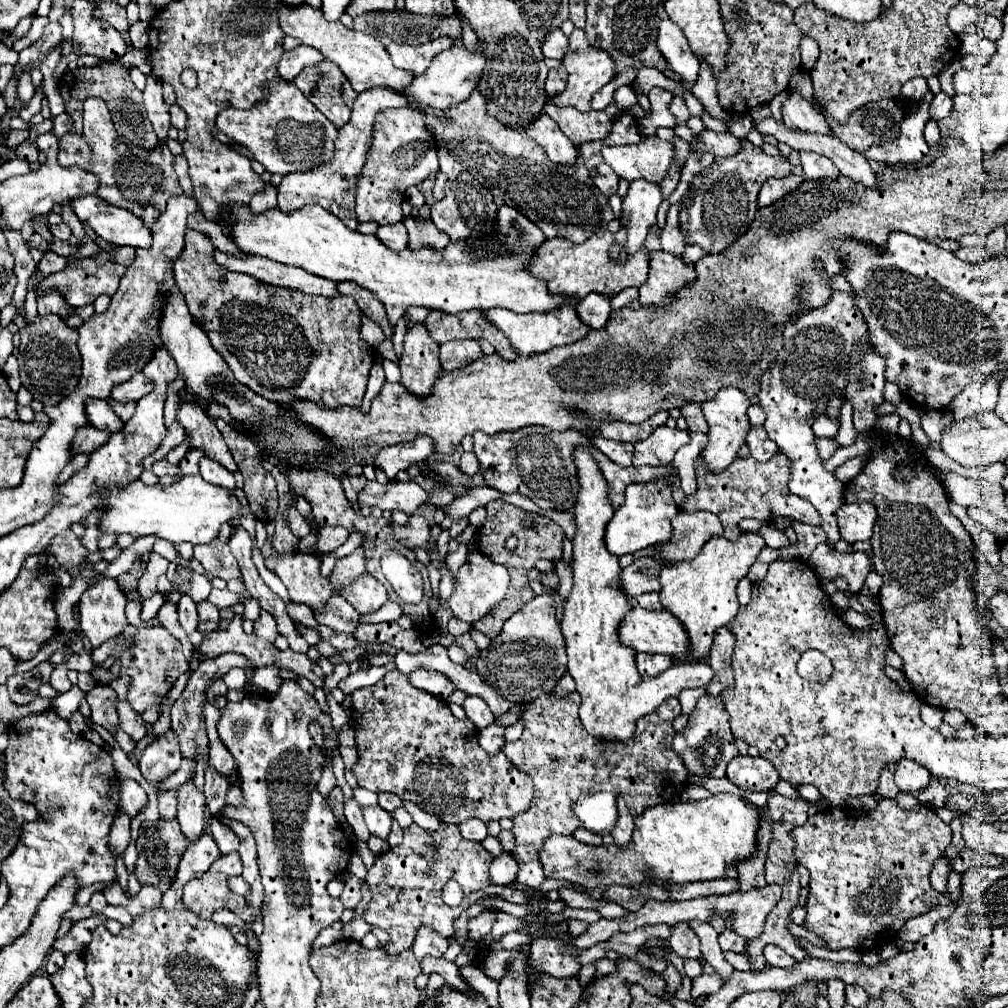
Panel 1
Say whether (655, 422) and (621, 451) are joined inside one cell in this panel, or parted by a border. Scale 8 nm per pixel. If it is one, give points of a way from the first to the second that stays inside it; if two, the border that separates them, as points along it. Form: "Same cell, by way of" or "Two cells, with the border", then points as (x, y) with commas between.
Two cells, with the border (599, 432), (601, 433), (601, 436), (603, 436), (603, 438), (618, 440), (619, 442), (630, 442), (634, 445)

